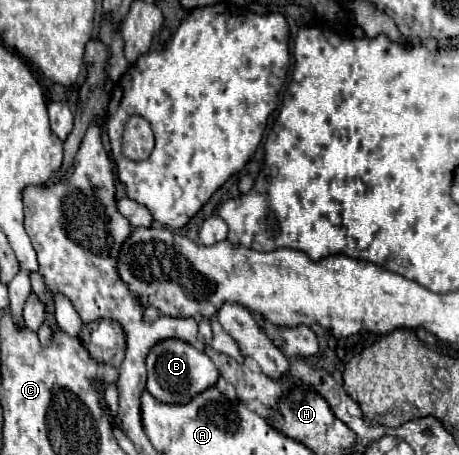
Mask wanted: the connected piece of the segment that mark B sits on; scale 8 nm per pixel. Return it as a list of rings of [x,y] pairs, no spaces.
[[[162,340],[162,342],[158,342],[152,348],[150,356],[146,358],[146,368],[148,368],[148,392],[164,404],[188,404],[200,392],[216,386],[216,380],[218,380],[218,370],[214,366],[214,362],[204,352],[196,350],[194,346],[182,344],[182,340]]]

